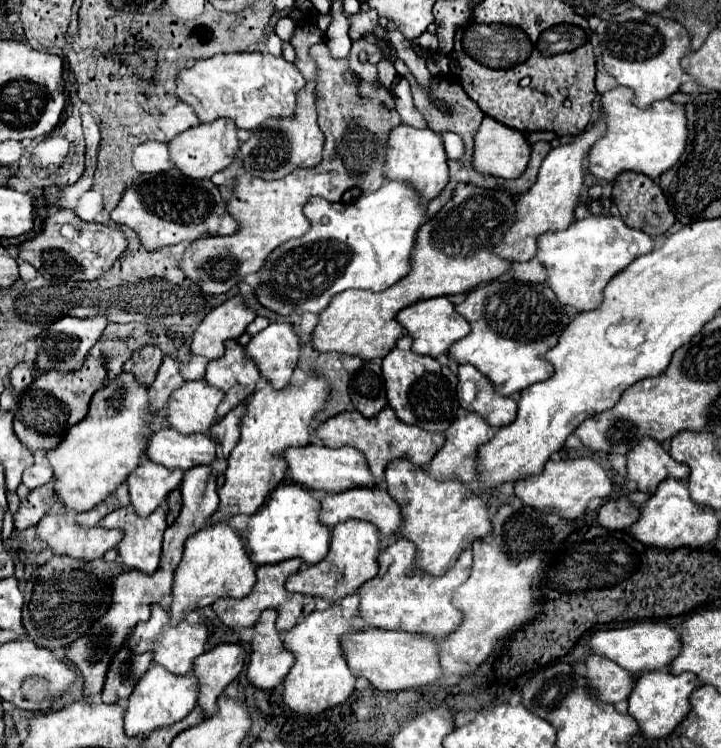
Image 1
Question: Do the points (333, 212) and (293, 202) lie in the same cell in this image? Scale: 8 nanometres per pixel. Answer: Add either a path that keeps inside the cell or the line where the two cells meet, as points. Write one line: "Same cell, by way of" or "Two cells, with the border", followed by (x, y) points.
Two cells, with the border (287, 242), (303, 237), (311, 228), (311, 221), (303, 213), (303, 207), (307, 199), (315, 196), (322, 197), (330, 202), (340, 202)

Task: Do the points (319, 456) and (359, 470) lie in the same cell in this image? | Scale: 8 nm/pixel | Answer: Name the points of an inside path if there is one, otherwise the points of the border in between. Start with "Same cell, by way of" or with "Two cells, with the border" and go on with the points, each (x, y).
Same cell, by way of (347, 470)

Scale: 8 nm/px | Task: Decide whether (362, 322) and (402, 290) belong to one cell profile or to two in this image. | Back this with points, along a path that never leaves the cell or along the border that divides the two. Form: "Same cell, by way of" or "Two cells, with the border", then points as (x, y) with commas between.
Same cell, by way of (374, 301)

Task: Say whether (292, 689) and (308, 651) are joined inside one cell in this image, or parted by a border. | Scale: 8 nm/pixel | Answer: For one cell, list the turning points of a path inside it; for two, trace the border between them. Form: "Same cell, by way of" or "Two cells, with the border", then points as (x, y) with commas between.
Same cell, by way of (301, 690)

